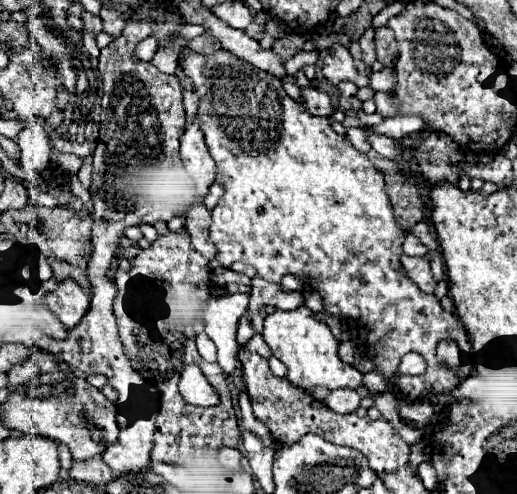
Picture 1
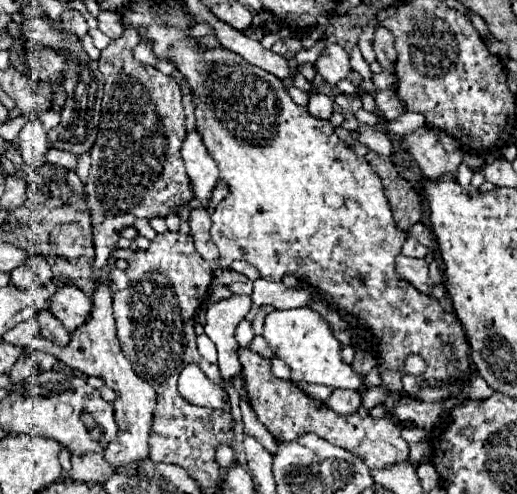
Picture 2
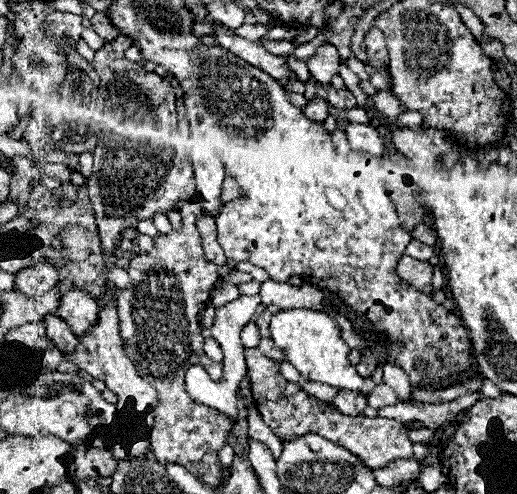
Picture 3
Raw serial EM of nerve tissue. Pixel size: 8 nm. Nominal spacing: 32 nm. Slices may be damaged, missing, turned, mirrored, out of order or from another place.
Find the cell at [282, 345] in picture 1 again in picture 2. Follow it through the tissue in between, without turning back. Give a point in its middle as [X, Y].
[301, 338]

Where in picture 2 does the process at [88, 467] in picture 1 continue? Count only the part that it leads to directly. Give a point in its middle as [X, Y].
[93, 469]

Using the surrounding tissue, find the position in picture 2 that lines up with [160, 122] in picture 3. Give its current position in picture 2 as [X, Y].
[166, 119]

